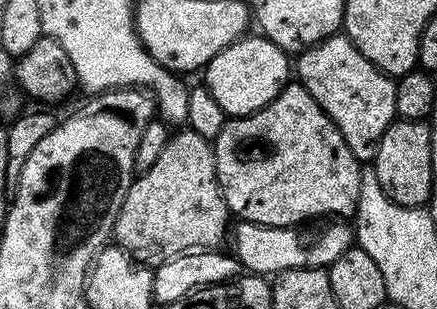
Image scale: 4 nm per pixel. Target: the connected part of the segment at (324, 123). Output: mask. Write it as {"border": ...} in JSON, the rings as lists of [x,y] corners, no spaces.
{"border":[[[300,82],[287,83],[278,97],[268,102],[268,106],[247,116],[227,119],[224,130],[220,130],[212,147],[222,197],[227,208],[239,221],[294,228],[317,216],[350,218],[358,211],[363,165],[354,157],[352,150],[348,150],[344,134],[340,134],[332,118],[324,114],[316,98],[312,98],[312,94],[308,94],[308,90]]]}

